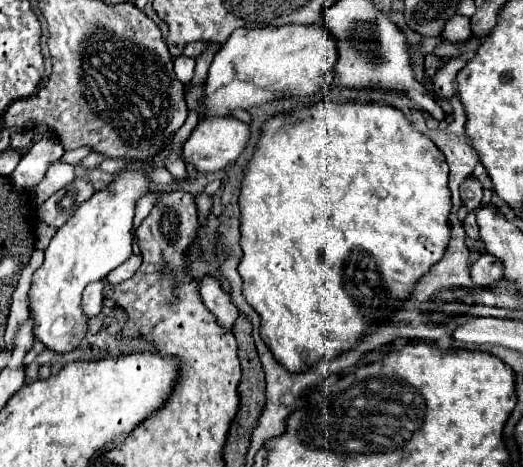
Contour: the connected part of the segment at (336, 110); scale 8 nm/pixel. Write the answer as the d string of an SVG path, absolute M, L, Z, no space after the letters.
M319 102L311 108L303 108L301 112L291 112L283 116L275 116L265 122L259 146L245 170L243 188L239 196L243 220L241 220L241 248L243 258L239 264L239 274L243 278L243 298L261 318L261 338L267 348L273 352L277 362L287 368L287 372L299 374L301 370L311 370L319 362L327 358L335 358L343 352L353 350L367 330L379 328L387 324L399 310L403 302L407 302L407 294L415 288L415 282L439 258L443 258L443 250L447 250L447 242L451 238L451 192L447 188L447 162L439 148L423 134L419 134L411 122L397 110L385 104L331 104Z

